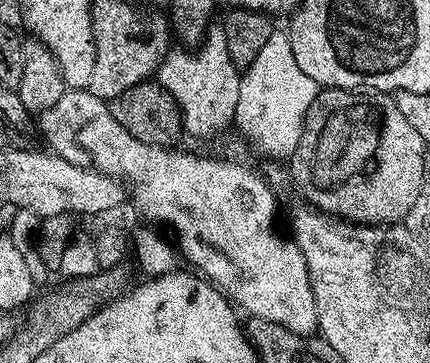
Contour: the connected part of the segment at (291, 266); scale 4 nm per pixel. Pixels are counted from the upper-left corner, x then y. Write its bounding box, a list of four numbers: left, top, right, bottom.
[38,90,319,336]

